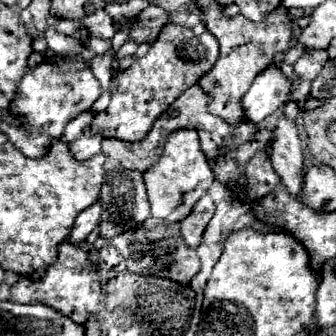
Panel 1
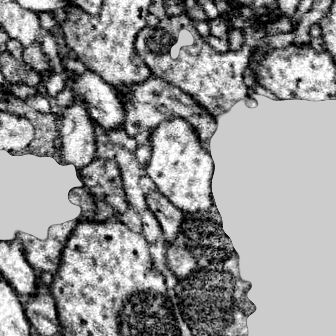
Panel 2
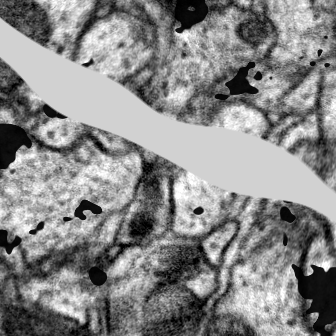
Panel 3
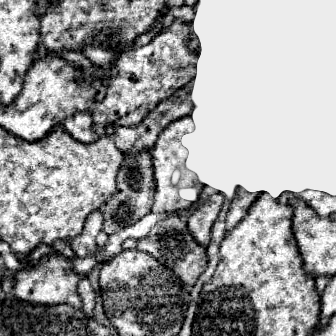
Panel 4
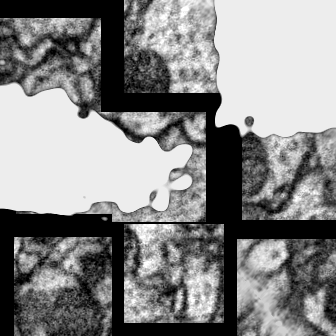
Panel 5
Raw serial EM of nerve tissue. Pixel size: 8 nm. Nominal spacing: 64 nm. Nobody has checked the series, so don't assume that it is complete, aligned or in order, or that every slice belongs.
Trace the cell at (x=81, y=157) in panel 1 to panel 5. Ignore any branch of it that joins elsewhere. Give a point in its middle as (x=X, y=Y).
(x=194, y=126)

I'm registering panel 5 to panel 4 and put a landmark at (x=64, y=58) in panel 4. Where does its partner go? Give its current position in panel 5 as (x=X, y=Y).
(x=334, y=169)

